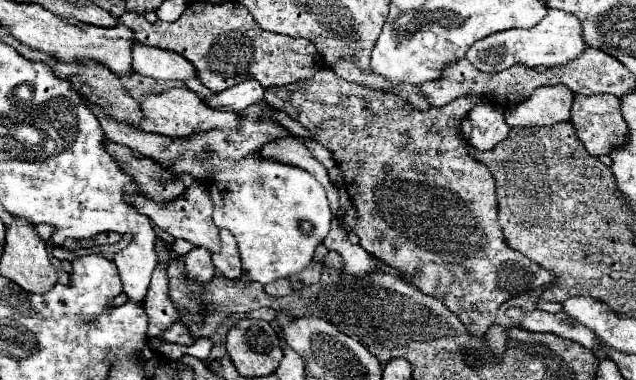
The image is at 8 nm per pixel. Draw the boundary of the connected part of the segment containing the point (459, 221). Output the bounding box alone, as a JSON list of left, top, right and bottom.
[264,67,554,337]

